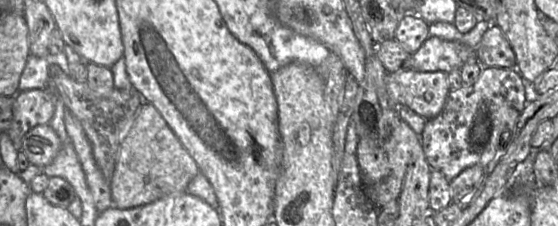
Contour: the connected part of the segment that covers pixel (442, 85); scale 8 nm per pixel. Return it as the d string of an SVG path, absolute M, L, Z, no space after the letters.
M413 68L387 74L387 90L395 106L405 105L426 120L440 114L450 93L448 74L441 71L421 72Z

